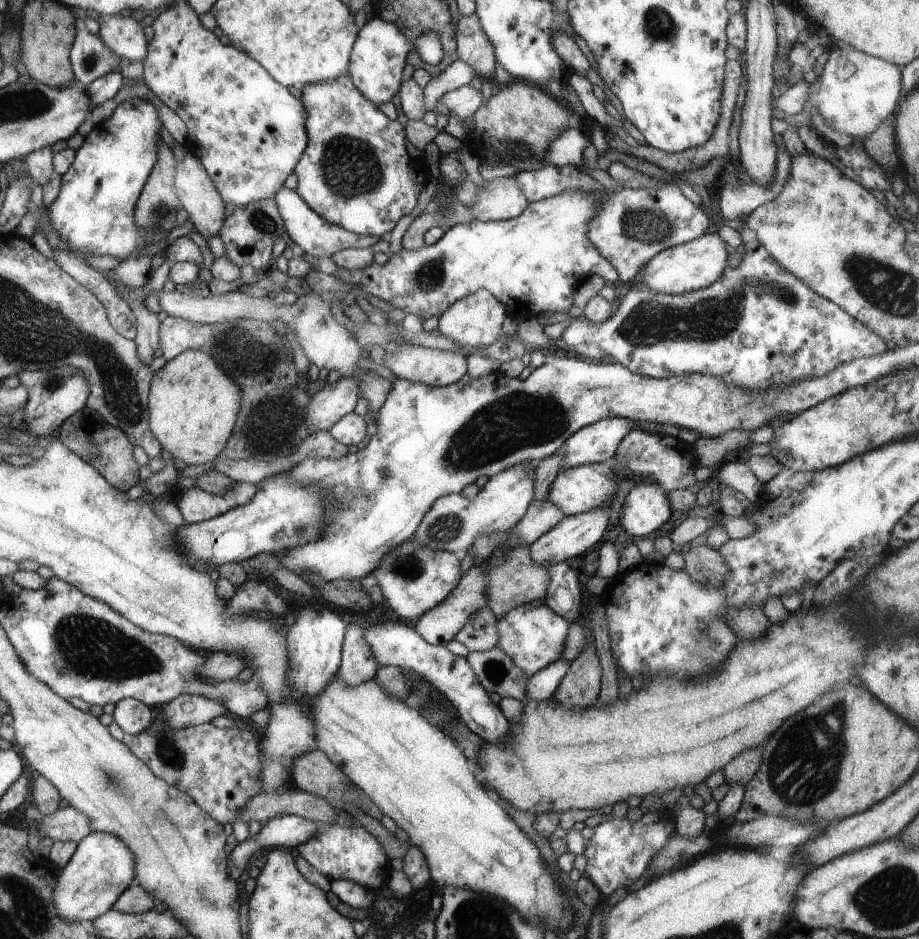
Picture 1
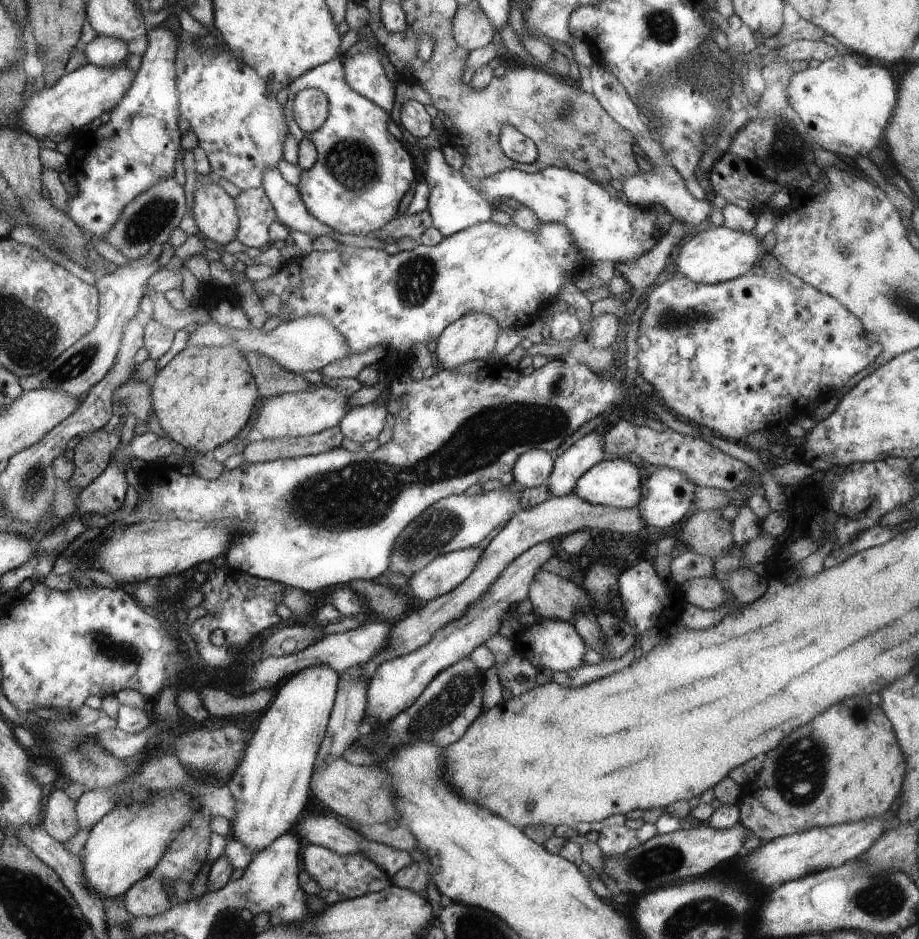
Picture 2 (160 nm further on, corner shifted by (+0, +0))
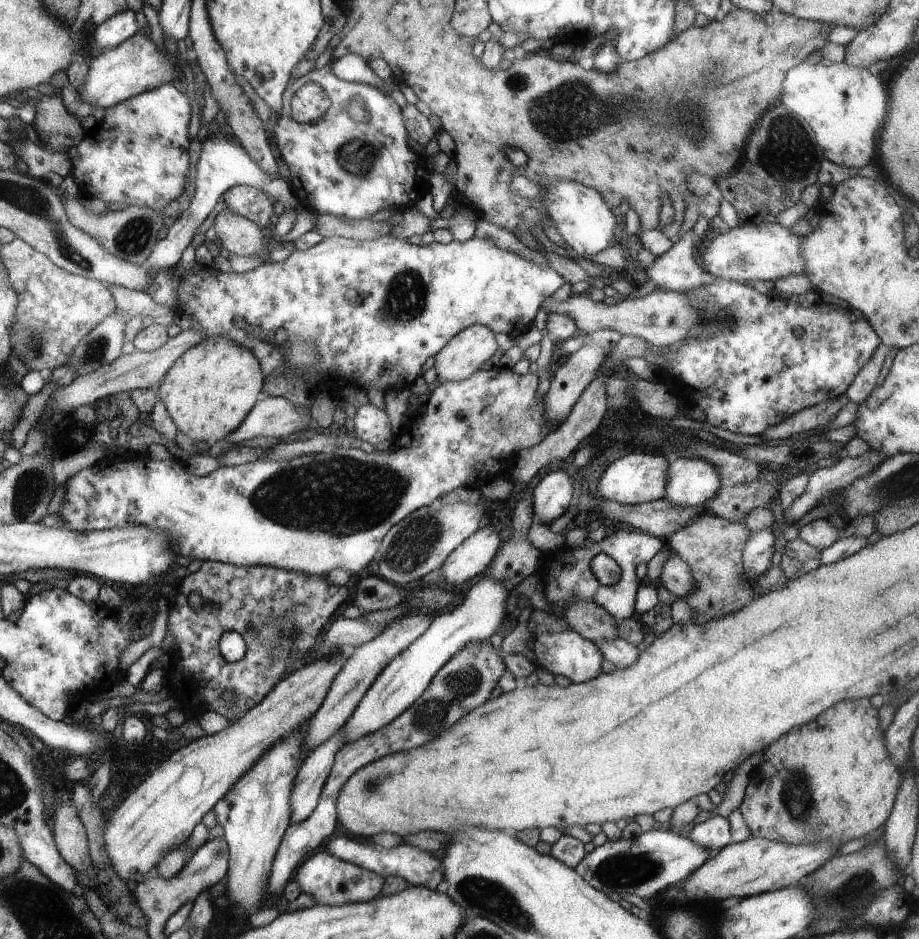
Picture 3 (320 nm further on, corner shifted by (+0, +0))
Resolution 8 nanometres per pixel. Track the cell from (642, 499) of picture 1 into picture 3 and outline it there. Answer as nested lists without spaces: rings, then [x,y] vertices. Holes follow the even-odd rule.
[[[694,457],[671,458],[666,470],[662,500],[681,507],[708,502],[722,486],[719,468],[709,460]]]

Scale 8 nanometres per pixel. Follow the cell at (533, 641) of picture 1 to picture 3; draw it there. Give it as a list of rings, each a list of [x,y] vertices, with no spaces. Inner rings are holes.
[[[564,628],[561,632],[544,632],[538,636],[534,635],[532,648],[538,668],[544,668],[555,676],[569,678],[574,683],[587,682],[596,678],[598,674],[603,674],[604,656],[598,650],[598,646],[570,628]]]

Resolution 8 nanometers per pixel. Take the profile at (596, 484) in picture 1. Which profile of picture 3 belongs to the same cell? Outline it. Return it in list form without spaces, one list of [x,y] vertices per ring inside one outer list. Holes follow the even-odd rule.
[[[632,452],[615,460],[597,480],[596,489],[600,499],[614,501],[620,505],[635,506],[662,499],[666,488],[666,470],[669,458],[662,454]]]

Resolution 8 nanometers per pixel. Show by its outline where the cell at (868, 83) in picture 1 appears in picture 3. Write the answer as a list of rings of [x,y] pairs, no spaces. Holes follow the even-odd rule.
[[[807,61],[792,68],[782,84],[780,103],[808,122],[818,147],[825,160],[846,168],[862,168],[872,162],[876,152],[876,136],[888,112],[888,94],[880,75],[872,74],[869,69],[857,68],[846,62],[826,64],[810,64]]]

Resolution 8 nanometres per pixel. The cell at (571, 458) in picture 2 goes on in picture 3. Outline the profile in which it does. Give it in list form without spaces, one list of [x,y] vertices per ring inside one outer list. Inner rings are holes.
[[[564,470],[548,472],[538,486],[534,488],[531,498],[534,504],[534,515],[538,516],[541,525],[549,526],[562,517],[574,498],[574,479]]]

